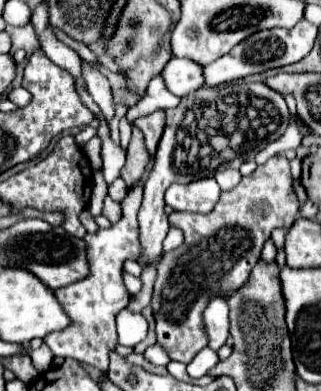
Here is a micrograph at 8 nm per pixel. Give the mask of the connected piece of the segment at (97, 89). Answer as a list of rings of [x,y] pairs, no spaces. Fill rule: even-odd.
[[[81,60],[81,68],[83,68],[83,78],[85,78],[85,84],[87,84],[89,96],[99,106],[105,118],[113,118],[115,108],[109,80],[95,66],[91,66],[85,60]]]

